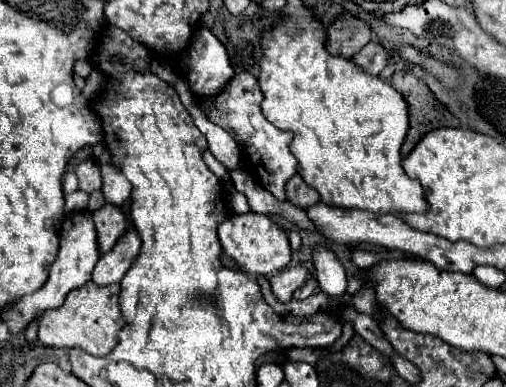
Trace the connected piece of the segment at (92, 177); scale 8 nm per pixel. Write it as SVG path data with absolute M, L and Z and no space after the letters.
M83 161L75 173L79 177L81 191L91 193L95 189L101 189L101 173L99 173L99 165L95 161Z

